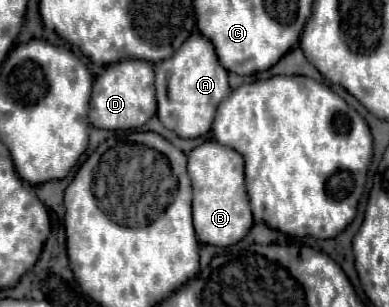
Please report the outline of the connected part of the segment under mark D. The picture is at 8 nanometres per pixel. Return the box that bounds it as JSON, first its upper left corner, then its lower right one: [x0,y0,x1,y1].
[88,60,156,130]

